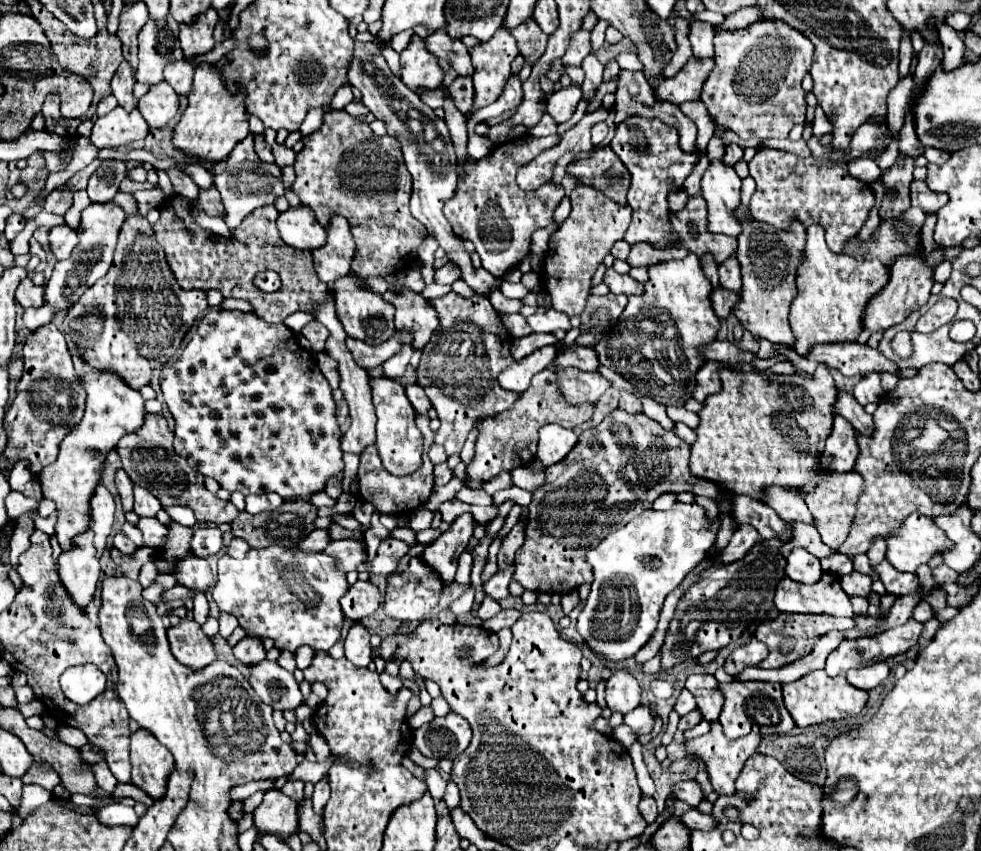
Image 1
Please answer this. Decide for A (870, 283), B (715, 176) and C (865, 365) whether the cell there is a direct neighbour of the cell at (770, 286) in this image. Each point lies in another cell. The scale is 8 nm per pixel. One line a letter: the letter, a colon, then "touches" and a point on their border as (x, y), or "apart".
A: touches (797, 290)
B: touches (739, 220)
C: touches (784, 345)

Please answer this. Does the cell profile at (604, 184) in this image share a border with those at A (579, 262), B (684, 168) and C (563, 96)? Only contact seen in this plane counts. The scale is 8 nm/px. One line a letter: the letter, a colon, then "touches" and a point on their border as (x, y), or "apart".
A: touches (604, 194)
B: touches (626, 169)
C: apart

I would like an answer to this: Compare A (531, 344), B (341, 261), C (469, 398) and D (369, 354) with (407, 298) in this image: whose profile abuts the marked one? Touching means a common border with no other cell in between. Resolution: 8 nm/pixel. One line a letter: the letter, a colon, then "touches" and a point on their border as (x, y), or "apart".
A: apart
B: apart
C: touches (438, 323)
D: touches (408, 333)

